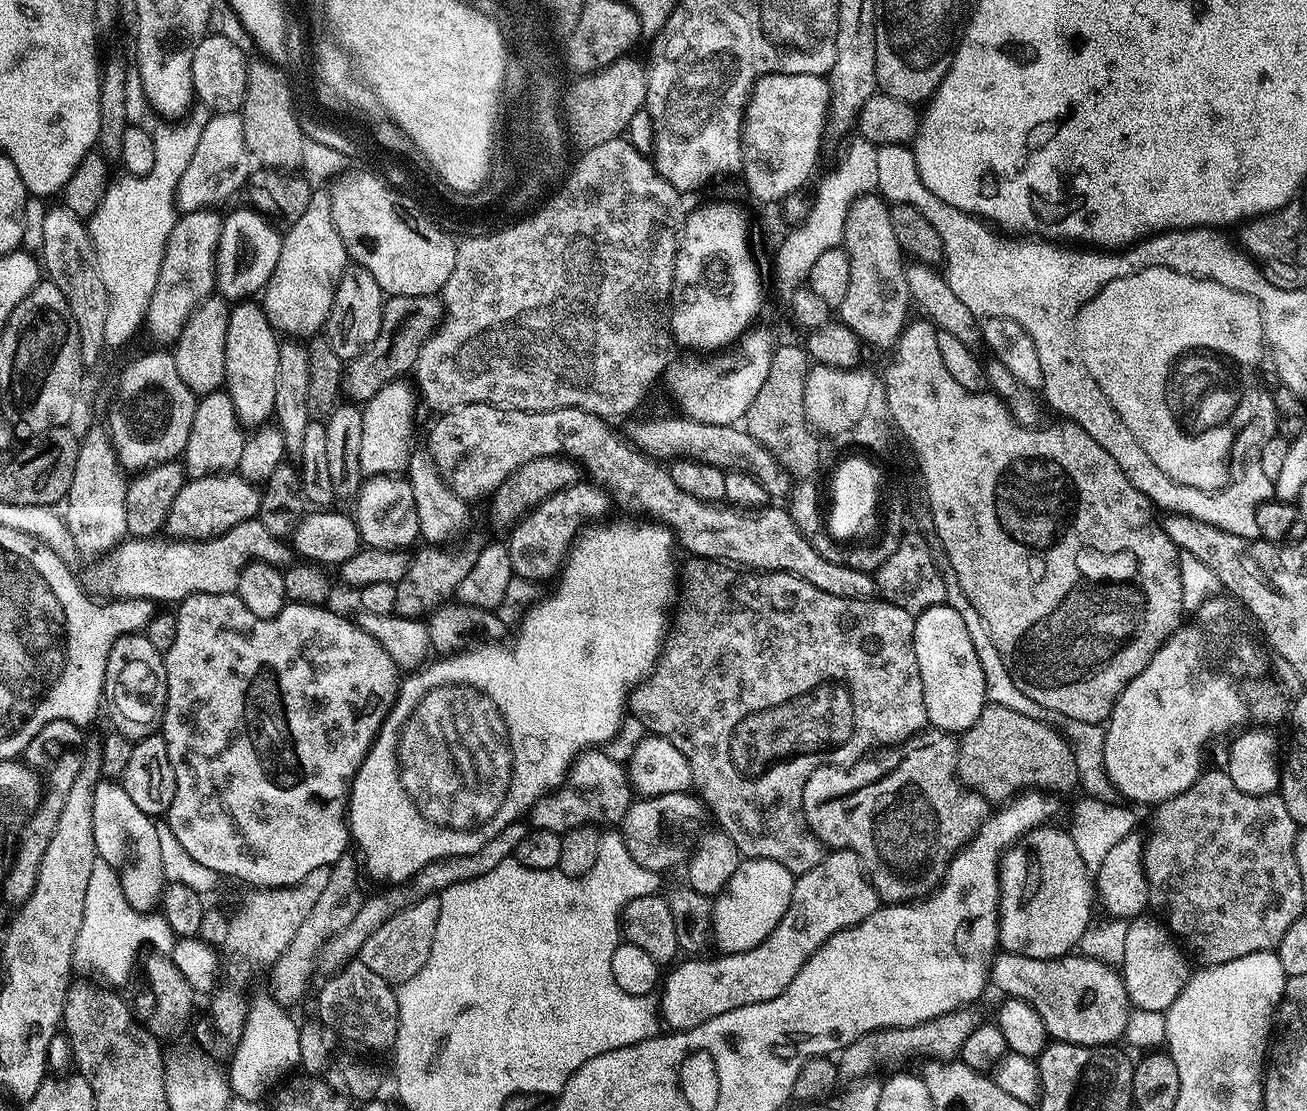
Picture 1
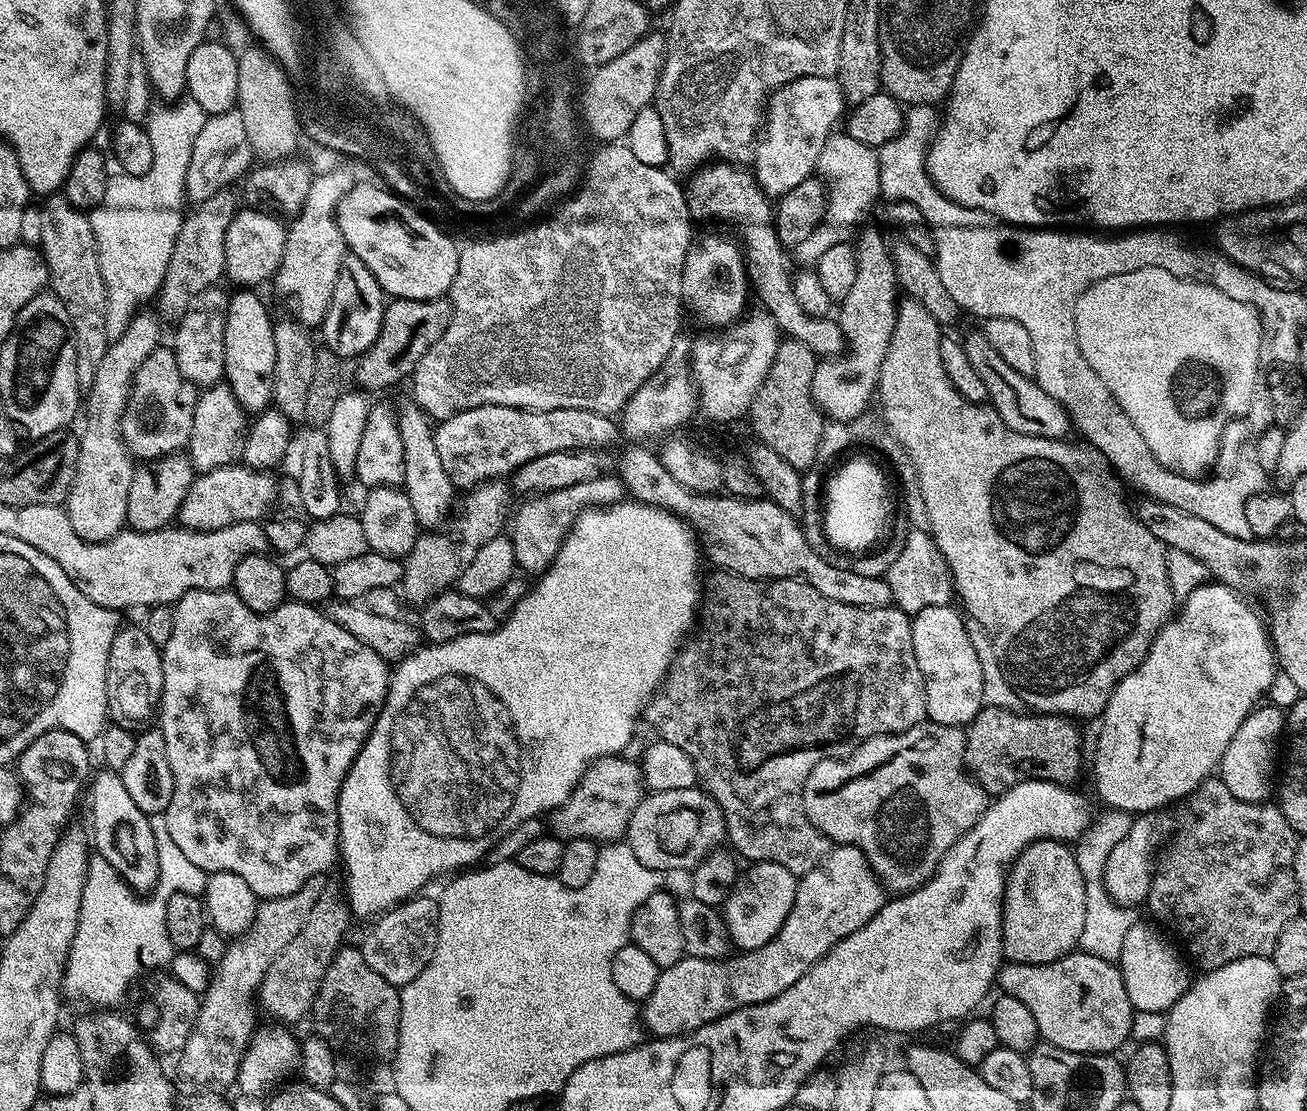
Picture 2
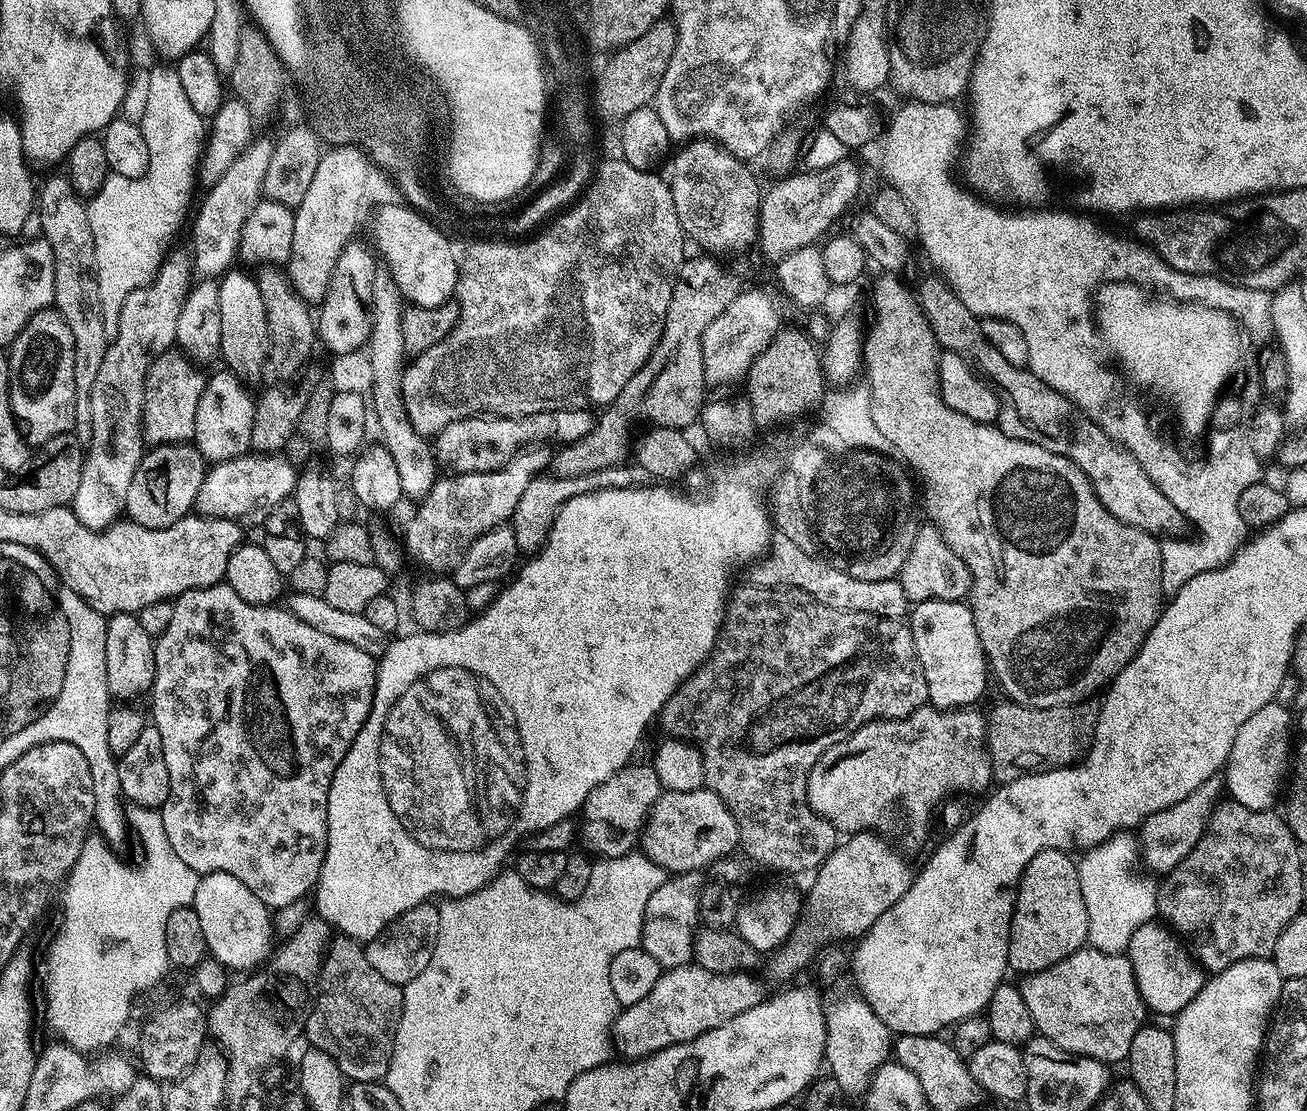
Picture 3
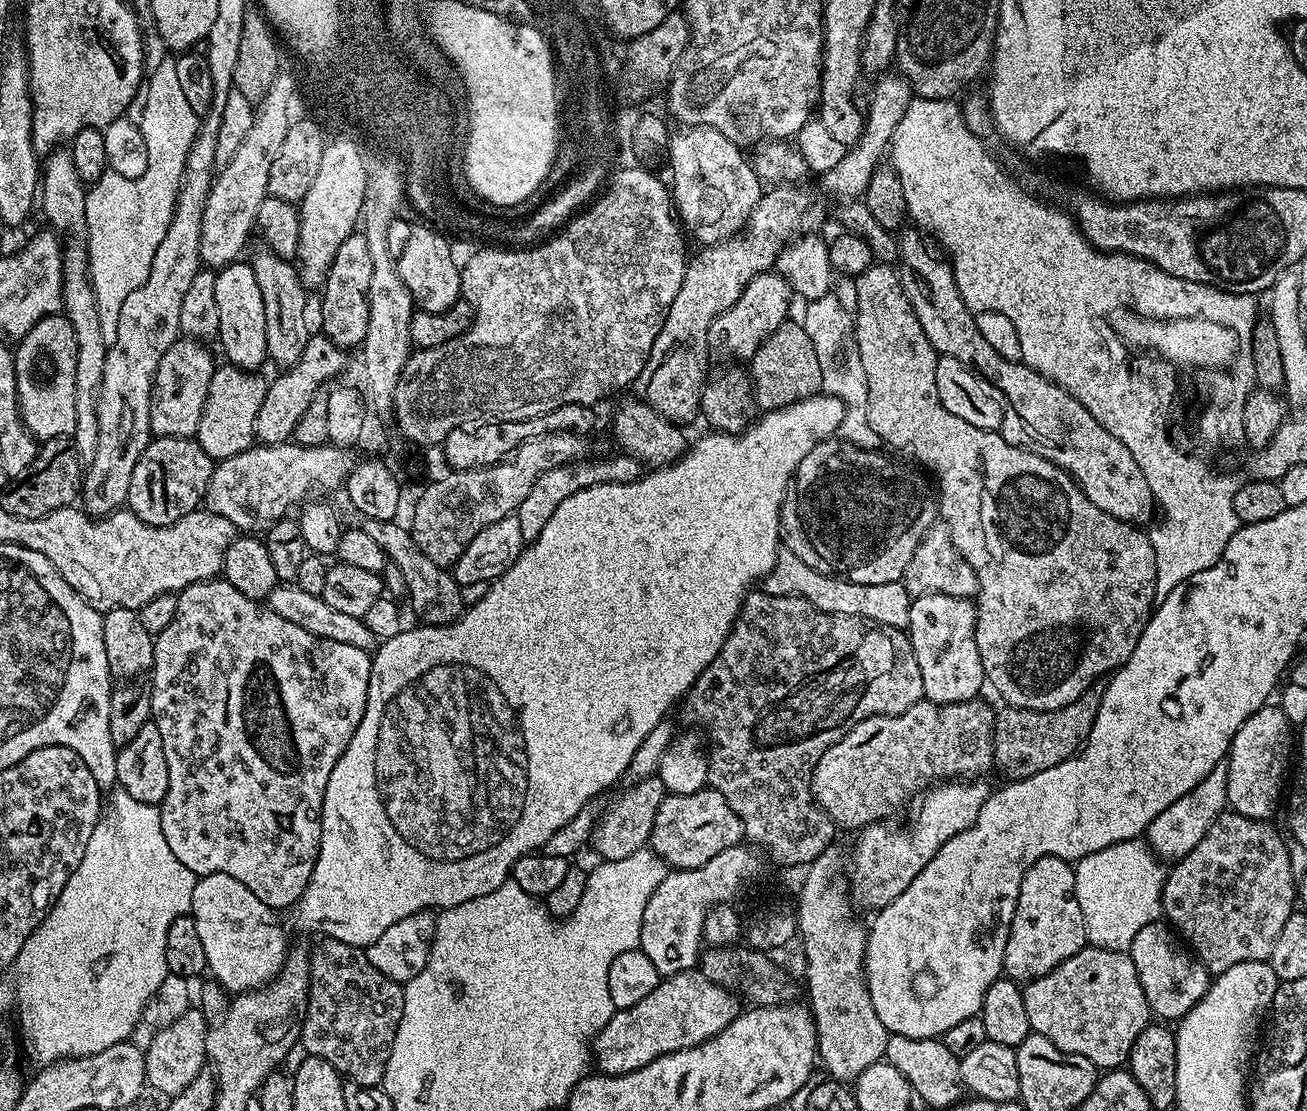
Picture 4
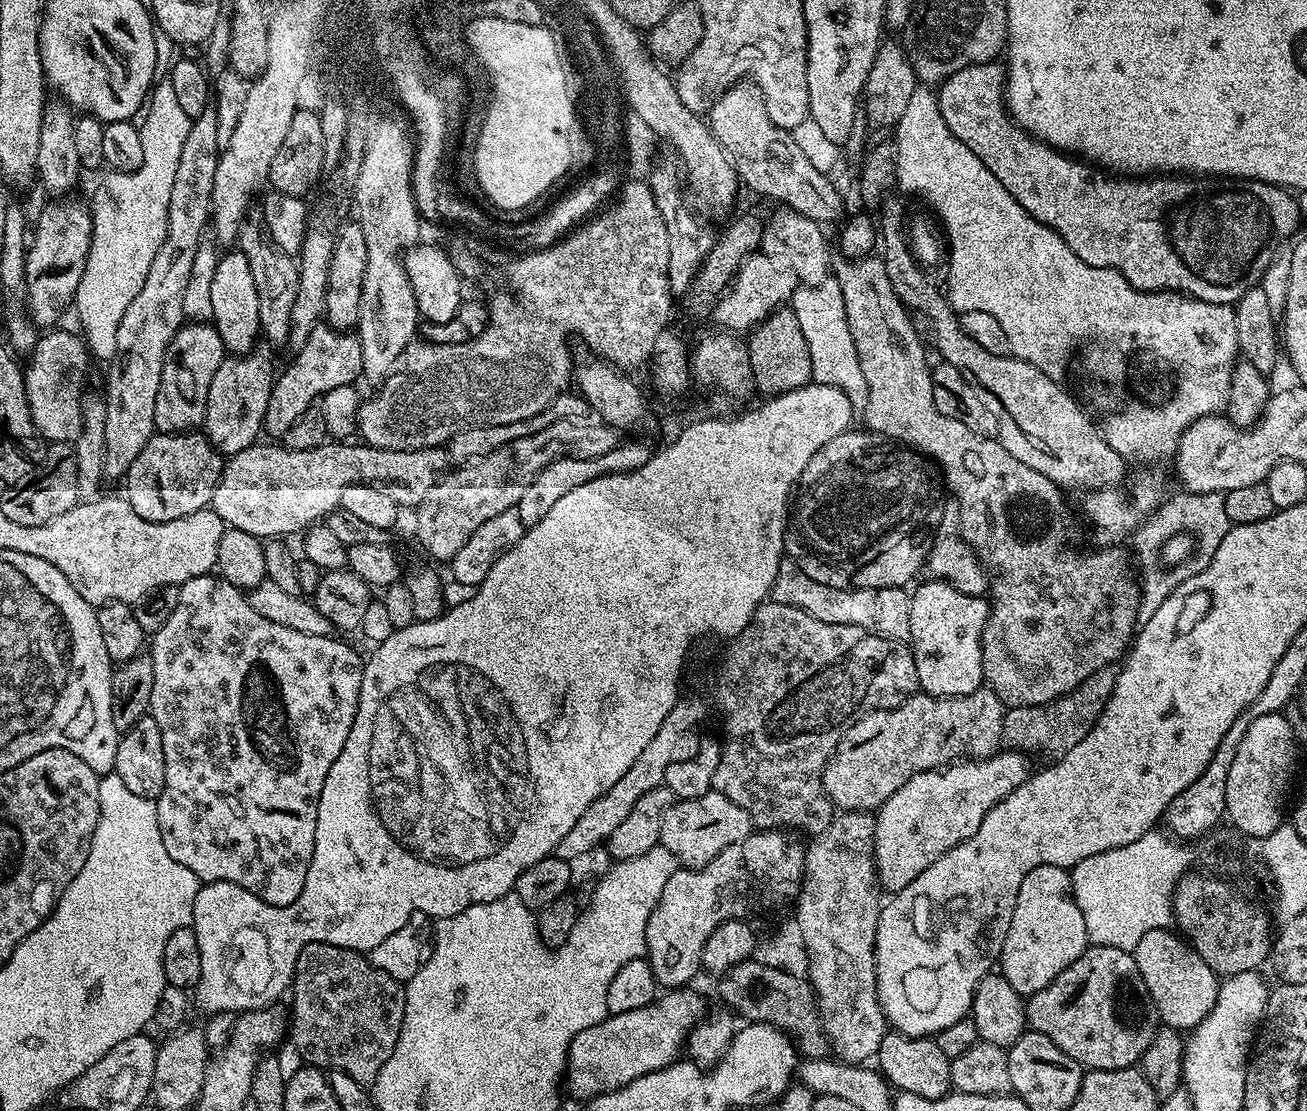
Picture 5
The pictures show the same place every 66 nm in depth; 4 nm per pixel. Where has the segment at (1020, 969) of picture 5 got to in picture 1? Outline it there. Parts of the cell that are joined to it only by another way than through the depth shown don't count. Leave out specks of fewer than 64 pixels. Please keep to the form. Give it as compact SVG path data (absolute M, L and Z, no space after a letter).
M1035 826L1030 827L1010 848L1005 851L1001 861L1000 861L1000 939L998 941L999 947L1006 952L1013 952L1014 954L1022 954L1023 956L1029 956L1030 958L1042 958L1043 960L1052 960L1056 956L1067 956L1069 953L1073 951L1079 945L1080 939L1084 936L1085 932L1087 932L1092 923L1092 904L1094 908L1094 880L1090 875L1090 870L1084 865L1082 860L1082 854L1078 852L1078 846L1074 846L1074 842L1072 841L1072 833L1071 831L1065 830L1064 832L1060 828L1046 828L1047 826Z

